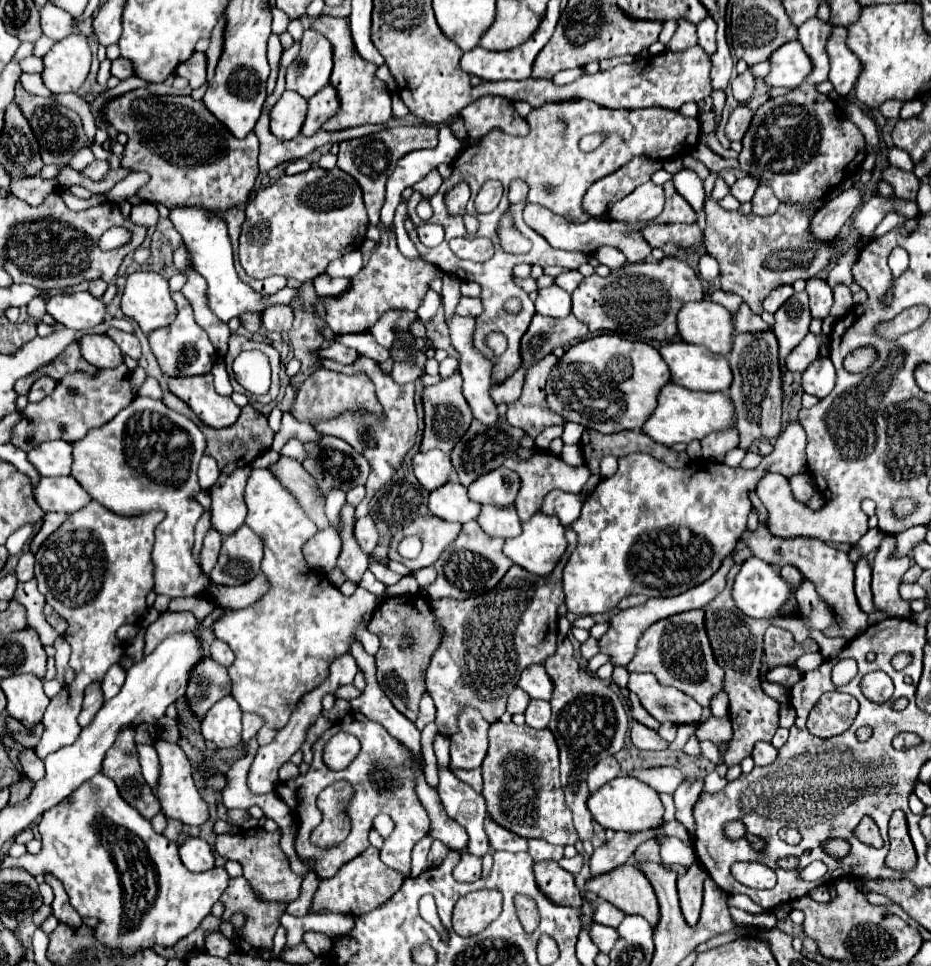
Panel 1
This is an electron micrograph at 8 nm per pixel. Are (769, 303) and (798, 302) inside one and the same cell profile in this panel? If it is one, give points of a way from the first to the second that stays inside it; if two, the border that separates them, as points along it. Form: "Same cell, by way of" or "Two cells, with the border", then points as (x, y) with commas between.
Two cells, with the border (774, 314), (778, 311), (778, 308), (780, 308), (780, 306), (782, 306), (782, 304), (786, 302), (786, 300), (790, 298), (790, 296), (795, 291)

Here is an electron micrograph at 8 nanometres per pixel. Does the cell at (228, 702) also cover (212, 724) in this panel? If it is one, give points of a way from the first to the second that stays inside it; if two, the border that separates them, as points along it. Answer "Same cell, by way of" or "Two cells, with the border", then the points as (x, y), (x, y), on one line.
Same cell, by way of (222, 714)

